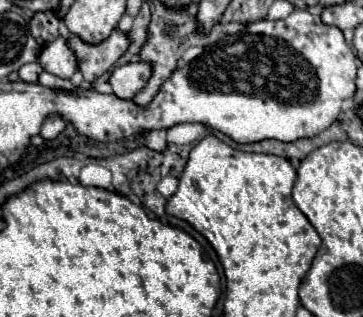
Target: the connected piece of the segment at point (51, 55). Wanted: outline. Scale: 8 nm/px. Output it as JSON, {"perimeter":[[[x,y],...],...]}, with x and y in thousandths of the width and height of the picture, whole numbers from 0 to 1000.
{"perimeter":[[[160,117],[149,136],[127,142],[110,167],[110,205],[121,224],[171,243],[171,249],[193,249],[209,230],[209,192],[204,174],[193,167],[193,155],[182,155],[182,129],[171,117]]]}

